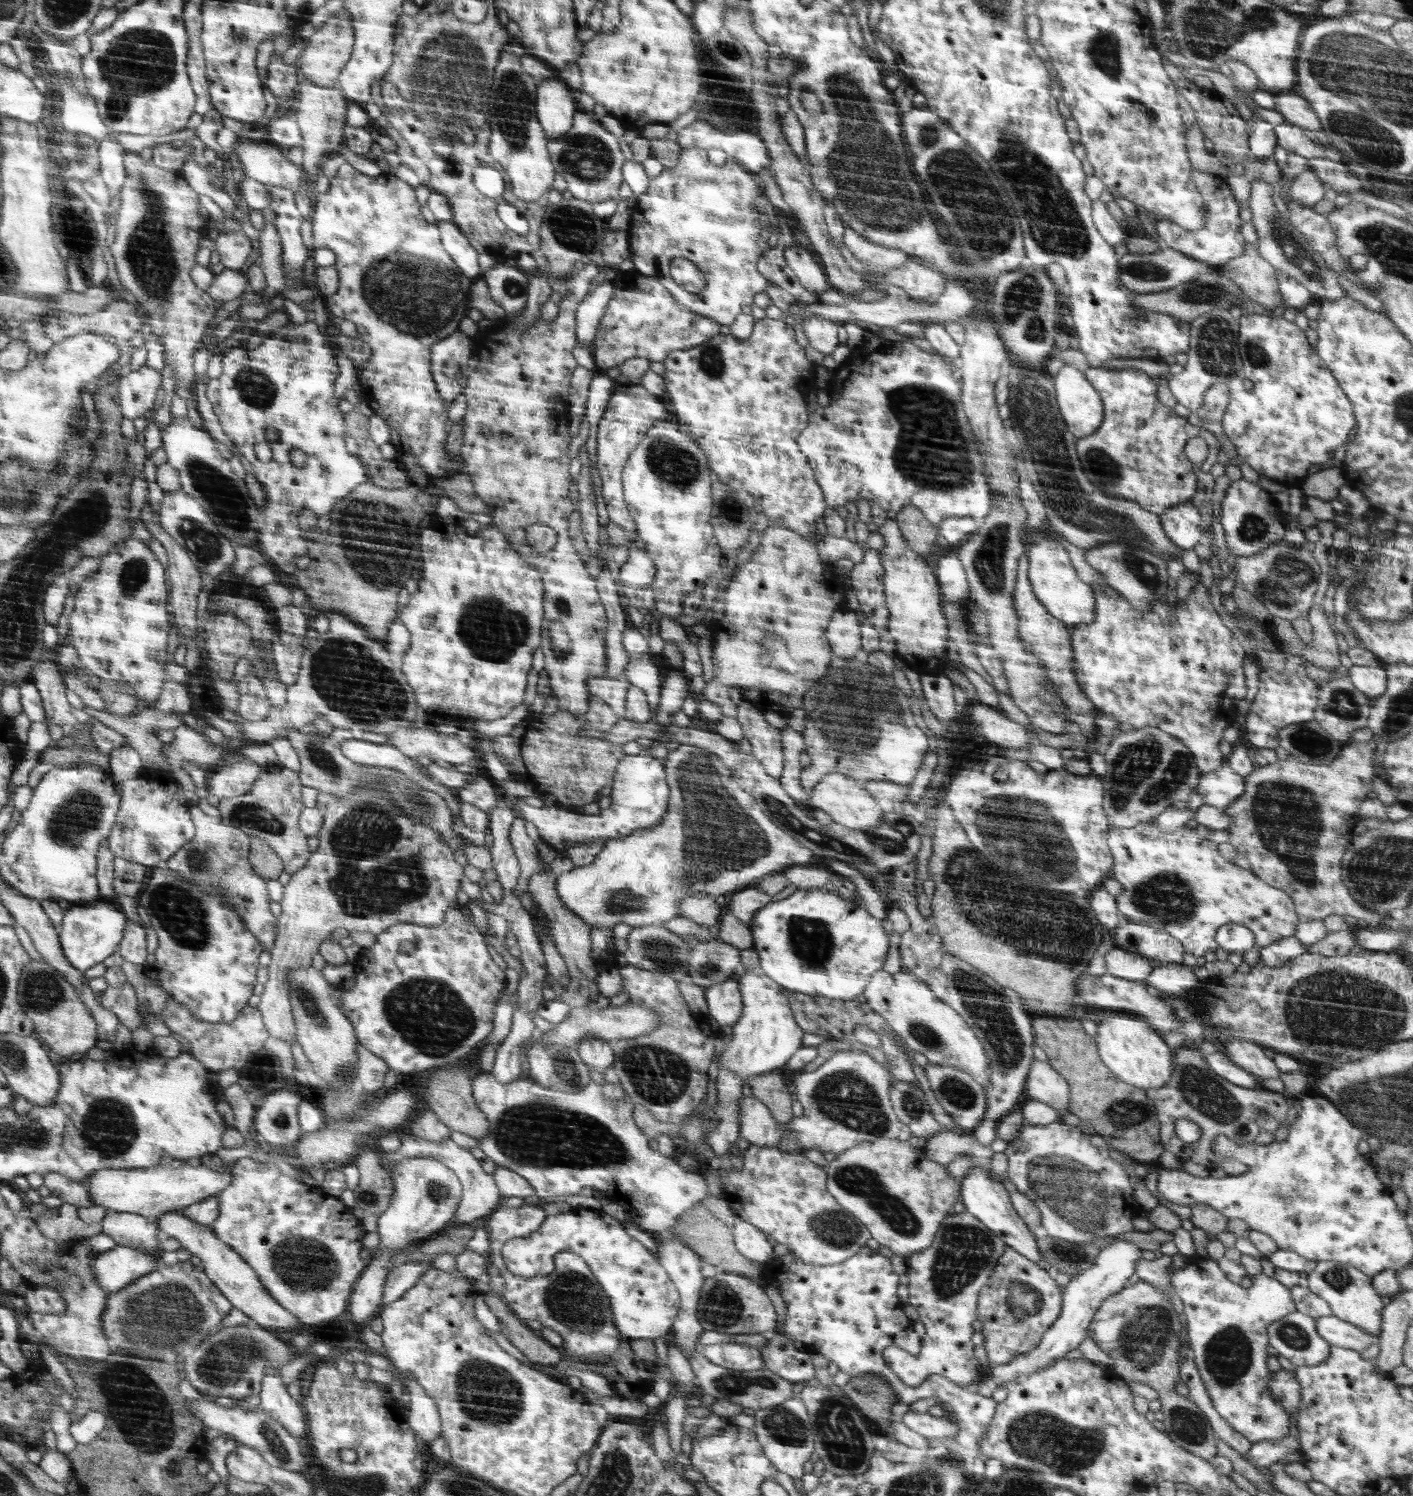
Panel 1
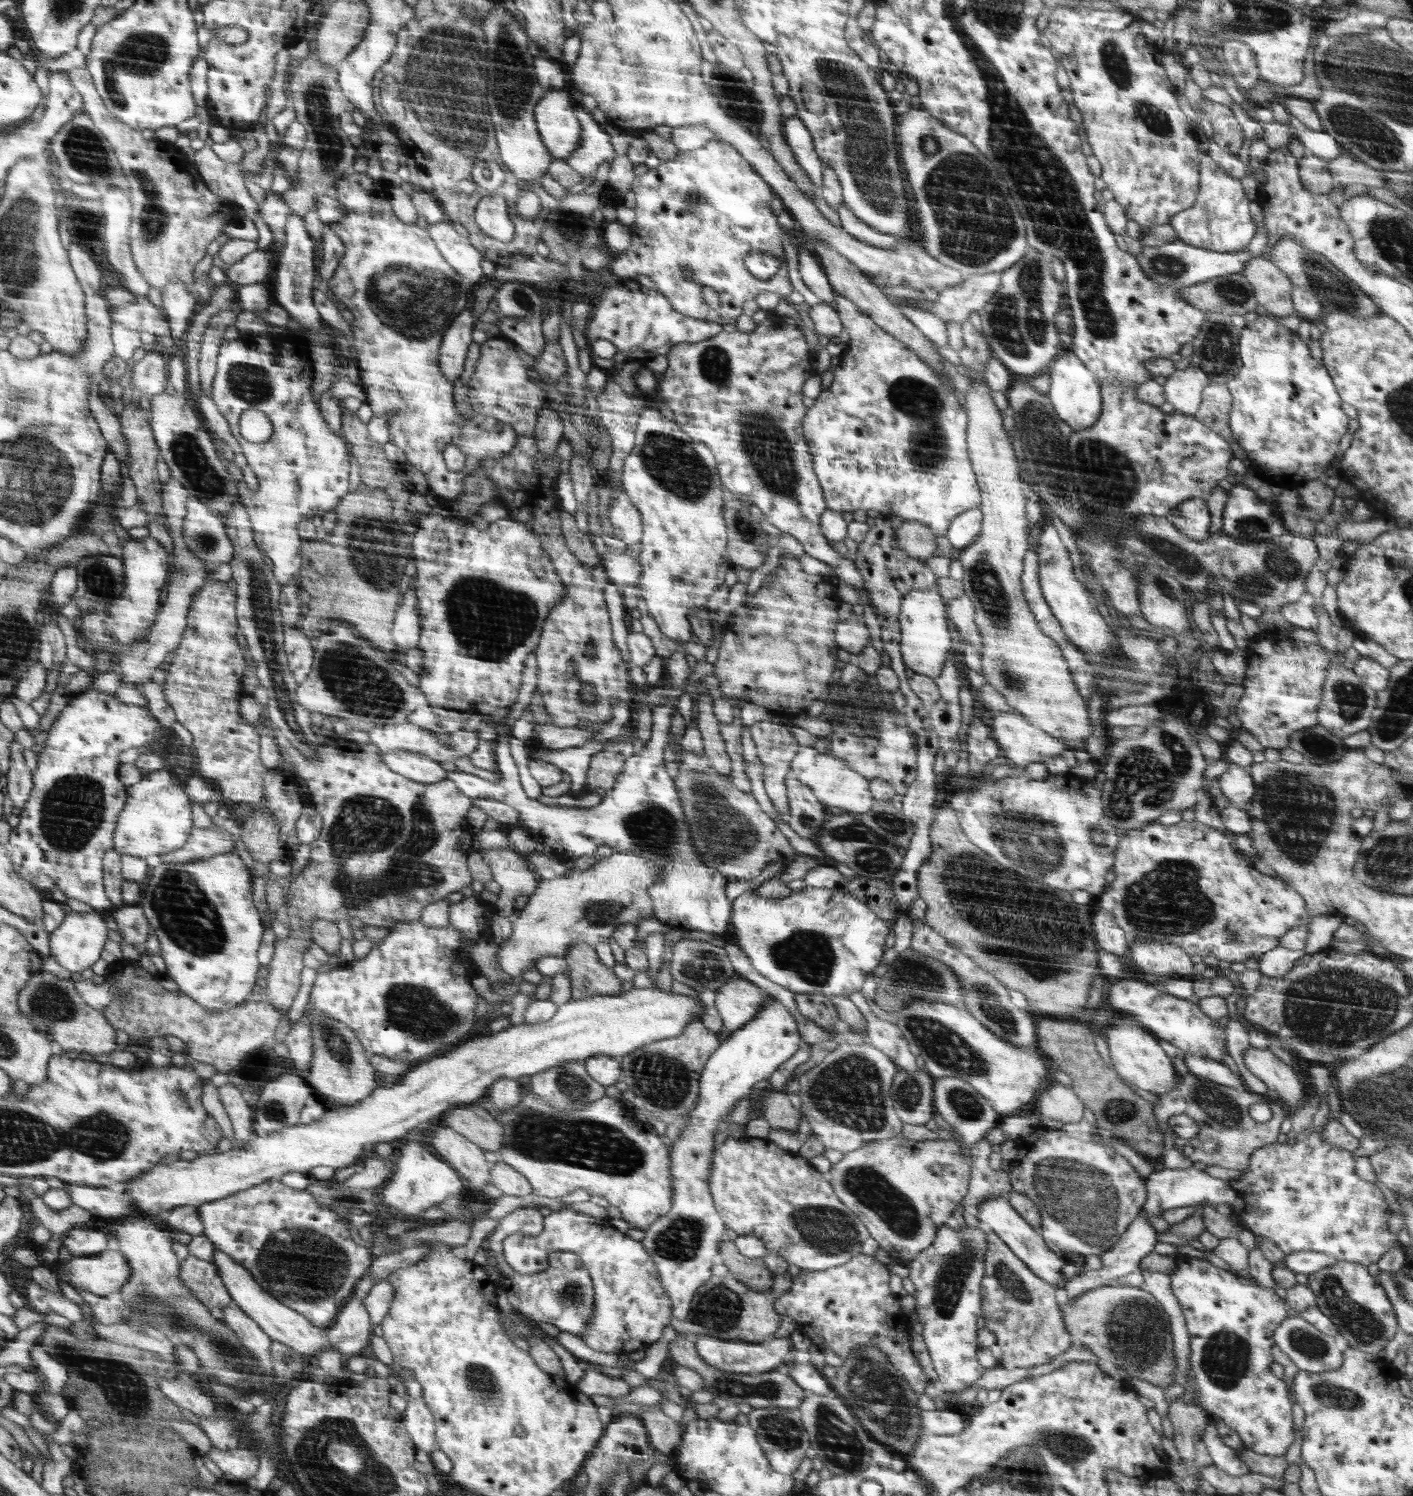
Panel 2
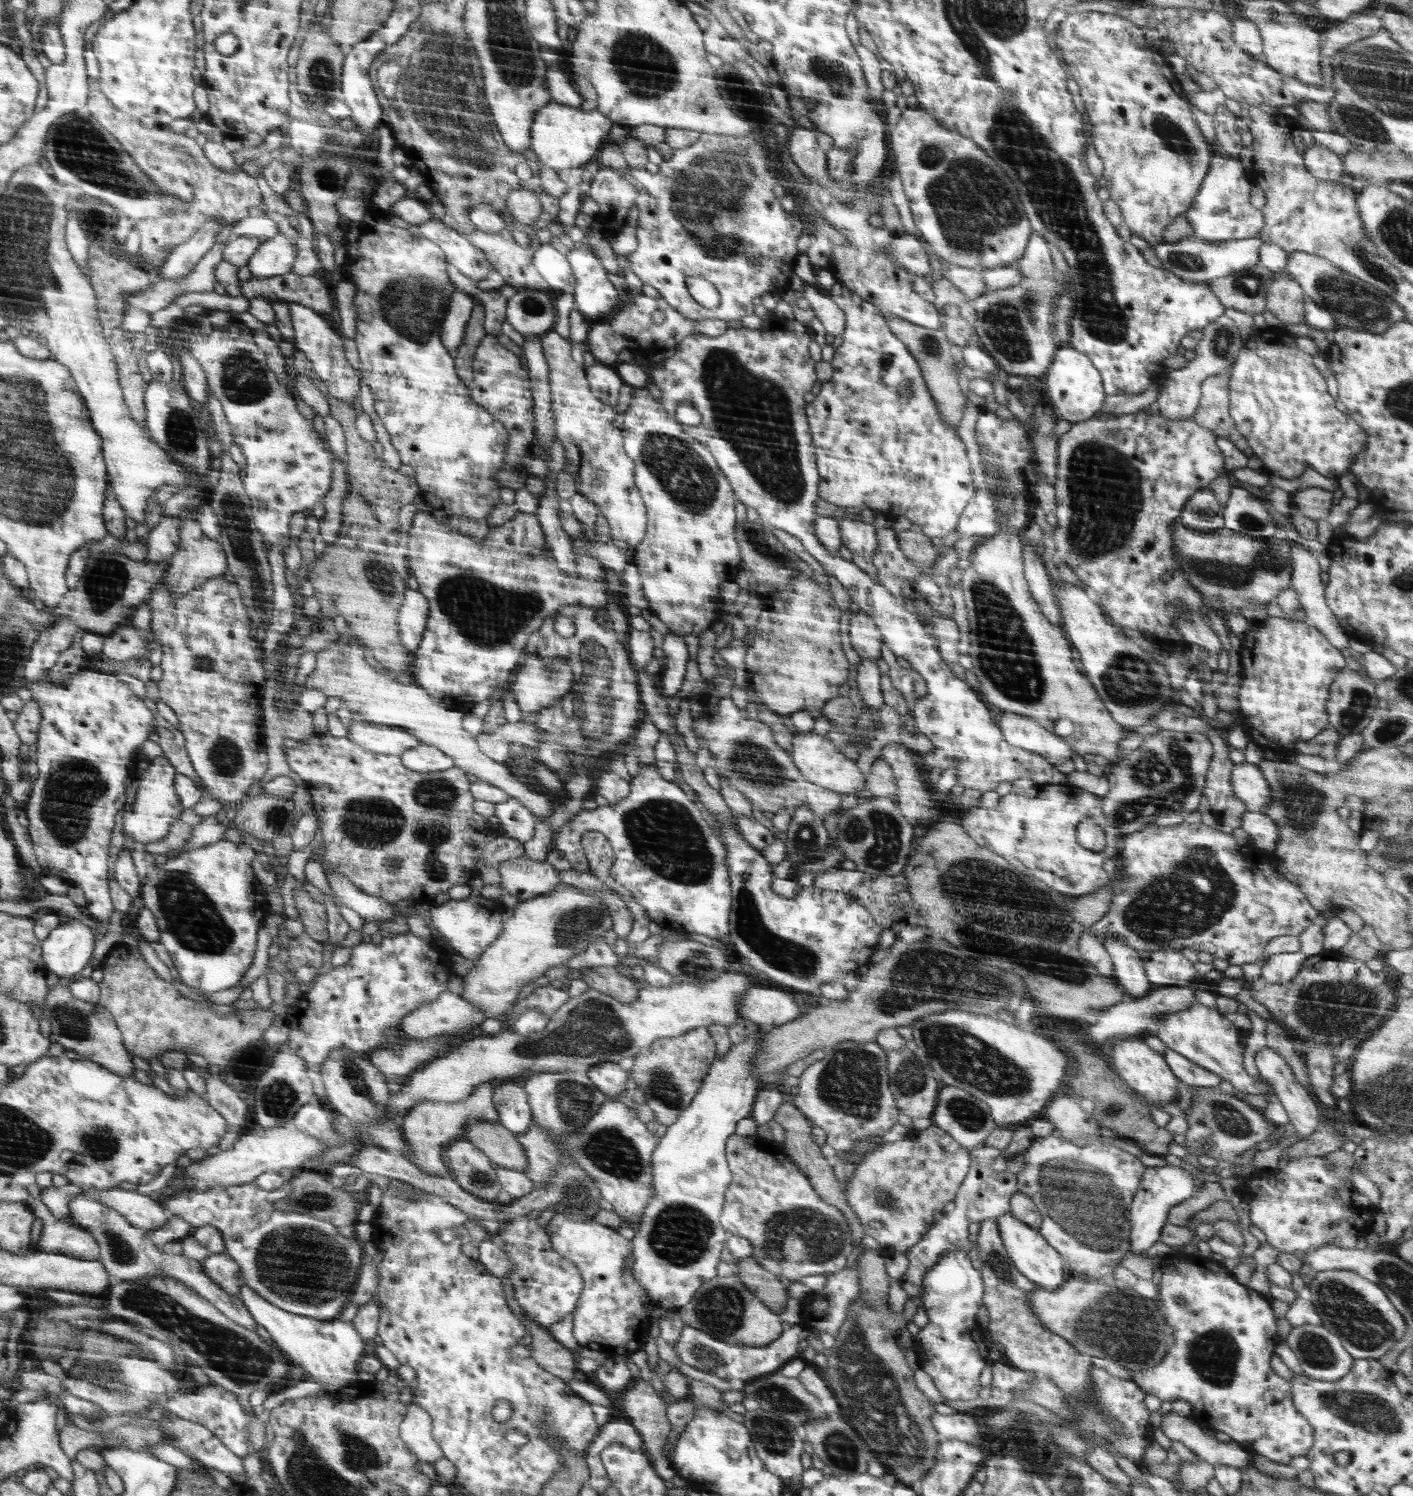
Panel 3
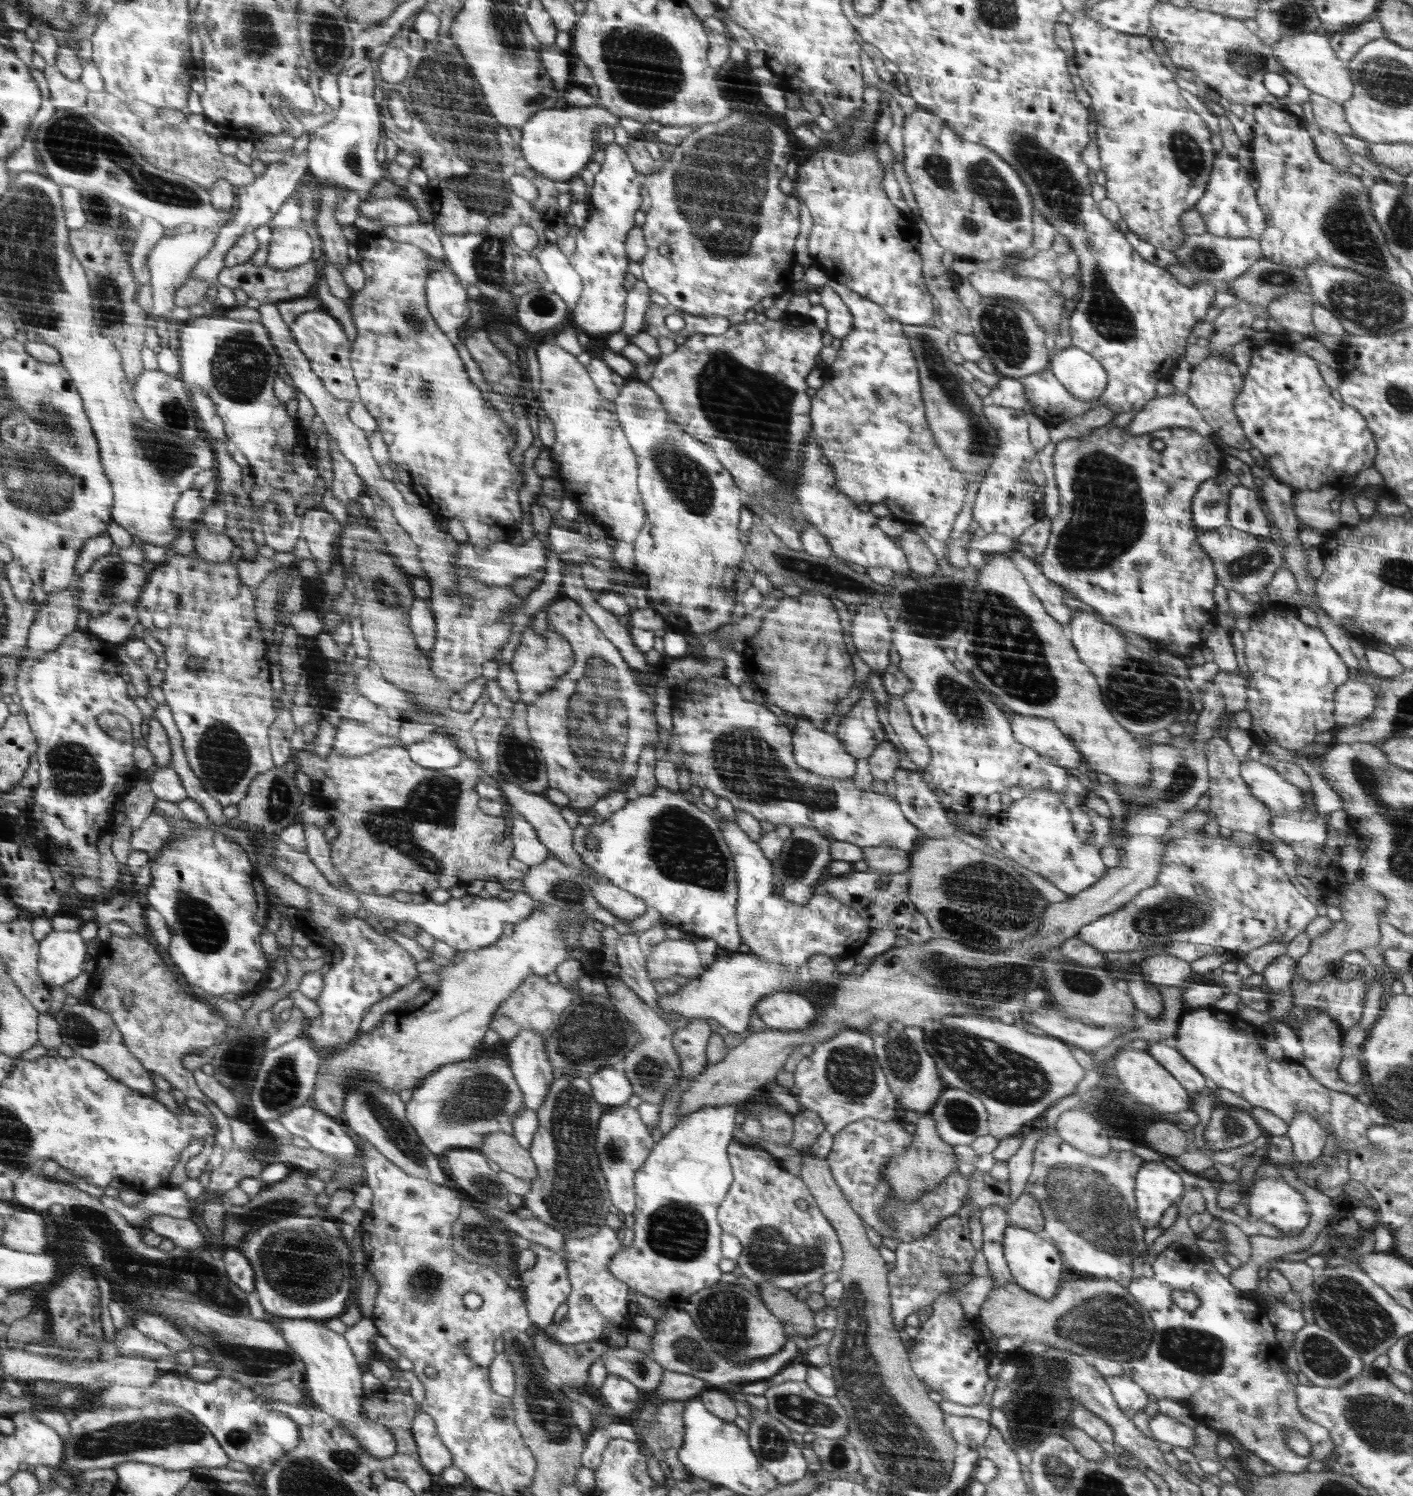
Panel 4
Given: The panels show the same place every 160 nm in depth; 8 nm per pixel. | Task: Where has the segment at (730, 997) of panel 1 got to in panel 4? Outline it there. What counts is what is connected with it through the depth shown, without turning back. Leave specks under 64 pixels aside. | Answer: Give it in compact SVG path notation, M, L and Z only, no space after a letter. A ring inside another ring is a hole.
M777 992L762 997L752 1012L770 1029L795 1031L817 1024L819 1010L806 996Z

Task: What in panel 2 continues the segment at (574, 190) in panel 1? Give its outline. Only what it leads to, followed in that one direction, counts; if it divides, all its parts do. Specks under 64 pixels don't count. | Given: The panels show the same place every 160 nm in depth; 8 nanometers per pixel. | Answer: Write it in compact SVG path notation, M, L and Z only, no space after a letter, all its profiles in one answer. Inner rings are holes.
M581 106L574 113L582 127L582 142L580 148L567 158L566 164L584 177L595 173L600 165L610 165L619 156L618 150L614 150L614 134L594 118L591 110Z

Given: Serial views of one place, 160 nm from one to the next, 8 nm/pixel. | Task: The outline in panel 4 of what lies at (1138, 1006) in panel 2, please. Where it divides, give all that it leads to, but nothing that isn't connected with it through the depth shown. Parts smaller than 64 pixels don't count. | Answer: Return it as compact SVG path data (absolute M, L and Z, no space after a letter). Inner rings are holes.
M1213 1007L1190 1010L1180 1018L1175 1036L1170 1043L1190 1064L1193 1064L1206 1078L1215 1082L1218 1087L1235 1092L1239 1097L1251 1102L1254 1107L1260 1106L1270 1110L1287 1124L1298 1111L1308 1113L1318 1121L1323 1130L1327 1126L1335 1132L1337 1148L1341 1143L1346 1144L1349 1151L1366 1148L1369 1145L1366 1131L1370 1126L1393 1123L1380 1109L1360 1103L1356 1096L1322 1086L1310 1076L1308 1069L1300 1062L1285 1058L1281 1060L1269 1058L1269 1055L1265 1053L1266 1032L1262 1027L1255 1027L1242 1021L1235 1014L1218 1011Z

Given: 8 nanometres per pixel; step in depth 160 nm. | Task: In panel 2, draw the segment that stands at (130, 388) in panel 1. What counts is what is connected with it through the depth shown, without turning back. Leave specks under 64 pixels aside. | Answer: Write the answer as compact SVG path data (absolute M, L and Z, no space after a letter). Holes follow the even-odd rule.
M160 349L151 350L132 369L131 386L135 390L136 399L139 396L152 397L162 394L168 381L167 355Z

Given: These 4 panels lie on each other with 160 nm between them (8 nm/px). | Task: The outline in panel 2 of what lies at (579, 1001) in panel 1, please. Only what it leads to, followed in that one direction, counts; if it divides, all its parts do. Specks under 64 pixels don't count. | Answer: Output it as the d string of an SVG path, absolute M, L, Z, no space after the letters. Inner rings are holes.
M586 943L574 944L563 954L572 982L572 998L580 1000L598 995L622 994L622 983L598 955L597 948Z

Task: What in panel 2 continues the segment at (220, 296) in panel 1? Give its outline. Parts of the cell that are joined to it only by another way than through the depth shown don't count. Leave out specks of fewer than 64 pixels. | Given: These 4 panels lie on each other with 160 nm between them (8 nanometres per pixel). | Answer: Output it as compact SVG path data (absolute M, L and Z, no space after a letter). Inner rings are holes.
M257 249L248 254L236 264L230 265L226 272L226 280L236 288L250 284L264 283L272 270L277 268L277 262L268 259L268 249Z

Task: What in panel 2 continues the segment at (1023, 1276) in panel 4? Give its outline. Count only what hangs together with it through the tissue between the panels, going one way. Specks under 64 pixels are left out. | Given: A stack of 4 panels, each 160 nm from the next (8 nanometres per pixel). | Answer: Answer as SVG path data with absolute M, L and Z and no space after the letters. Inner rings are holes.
M990 1197L986 1198L983 1203L978 1206L978 1214L976 1218L985 1229L992 1230L1007 1246L1010 1251L1020 1258L1024 1265L1028 1266L1028 1270L1036 1277L1042 1278L1042 1281L1048 1282L1055 1286L1063 1274L1062 1268L1065 1266L1066 1259L1058 1257L1050 1248L1041 1235L1036 1233L1036 1228L1029 1226L1018 1212L1014 1210L1006 1197Z

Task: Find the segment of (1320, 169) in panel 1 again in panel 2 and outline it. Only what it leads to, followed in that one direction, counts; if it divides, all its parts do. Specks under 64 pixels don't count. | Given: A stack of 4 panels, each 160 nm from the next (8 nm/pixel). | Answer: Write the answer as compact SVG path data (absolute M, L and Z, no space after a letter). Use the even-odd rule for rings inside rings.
M1343 153L1338 158L1329 159L1328 166L1332 178L1338 182L1338 184L1344 184L1344 186L1350 186L1350 184L1364 184L1364 186L1384 186L1382 184L1382 178L1380 174L1387 174L1392 172L1386 172L1384 170L1377 170L1376 168L1370 168L1367 164L1360 162L1348 153Z

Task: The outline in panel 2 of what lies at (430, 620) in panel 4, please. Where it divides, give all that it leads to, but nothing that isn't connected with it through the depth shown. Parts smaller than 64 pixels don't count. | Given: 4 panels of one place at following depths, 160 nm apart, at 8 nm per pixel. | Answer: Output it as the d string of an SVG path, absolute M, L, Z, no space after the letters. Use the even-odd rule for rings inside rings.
M406 591L406 602L402 602L402 610L397 609L394 624L394 638L398 638L400 650L410 650L418 644L420 634L419 616L416 614L416 591Z

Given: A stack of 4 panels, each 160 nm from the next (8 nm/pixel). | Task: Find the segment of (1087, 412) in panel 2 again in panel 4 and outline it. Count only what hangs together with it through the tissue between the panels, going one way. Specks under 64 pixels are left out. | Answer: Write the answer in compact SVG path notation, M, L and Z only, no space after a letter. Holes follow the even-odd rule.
M1076 346L1062 349L1049 360L1053 375L1082 402L1096 401L1107 386L1107 372L1089 352Z

